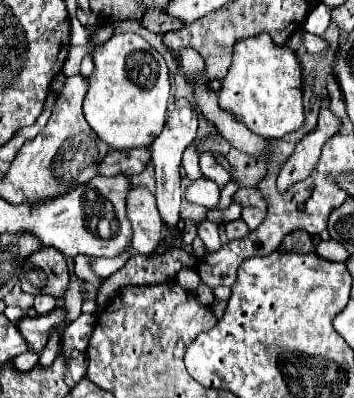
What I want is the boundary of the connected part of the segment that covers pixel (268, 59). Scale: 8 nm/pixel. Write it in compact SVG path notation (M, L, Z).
M259 34L253 38L239 40L233 48L233 64L229 74L223 78L223 88L219 90L219 106L229 110L243 120L243 124L263 138L283 138L289 132L295 132L305 124L305 108L303 108L303 68L295 56L295 52L287 46L277 46L267 34Z

